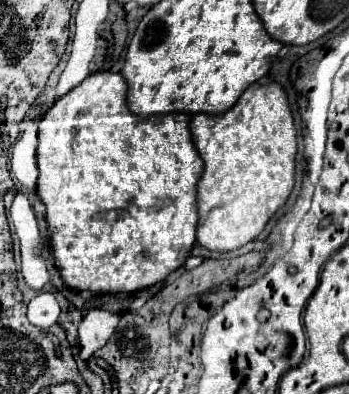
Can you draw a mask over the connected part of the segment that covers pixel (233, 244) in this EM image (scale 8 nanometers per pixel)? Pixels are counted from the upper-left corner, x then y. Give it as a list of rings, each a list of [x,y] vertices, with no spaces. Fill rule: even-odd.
[[[256,82],[232,110],[218,116],[194,114],[190,134],[204,160],[204,172],[196,186],[196,244],[212,252],[238,250],[258,238],[294,188],[296,130],[288,98],[280,84]]]

